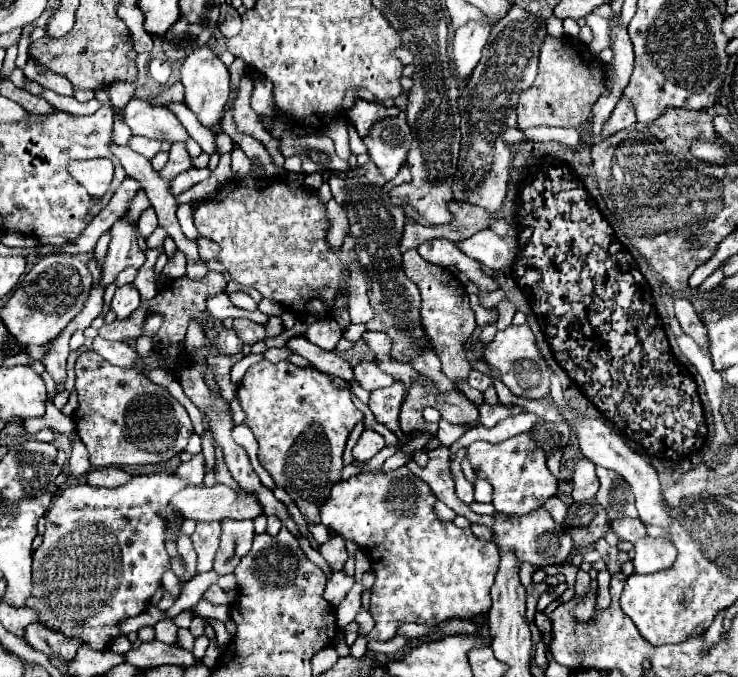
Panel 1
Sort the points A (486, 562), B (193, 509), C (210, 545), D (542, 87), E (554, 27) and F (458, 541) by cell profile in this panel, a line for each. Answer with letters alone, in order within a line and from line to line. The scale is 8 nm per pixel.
A F
B
C
D
E

